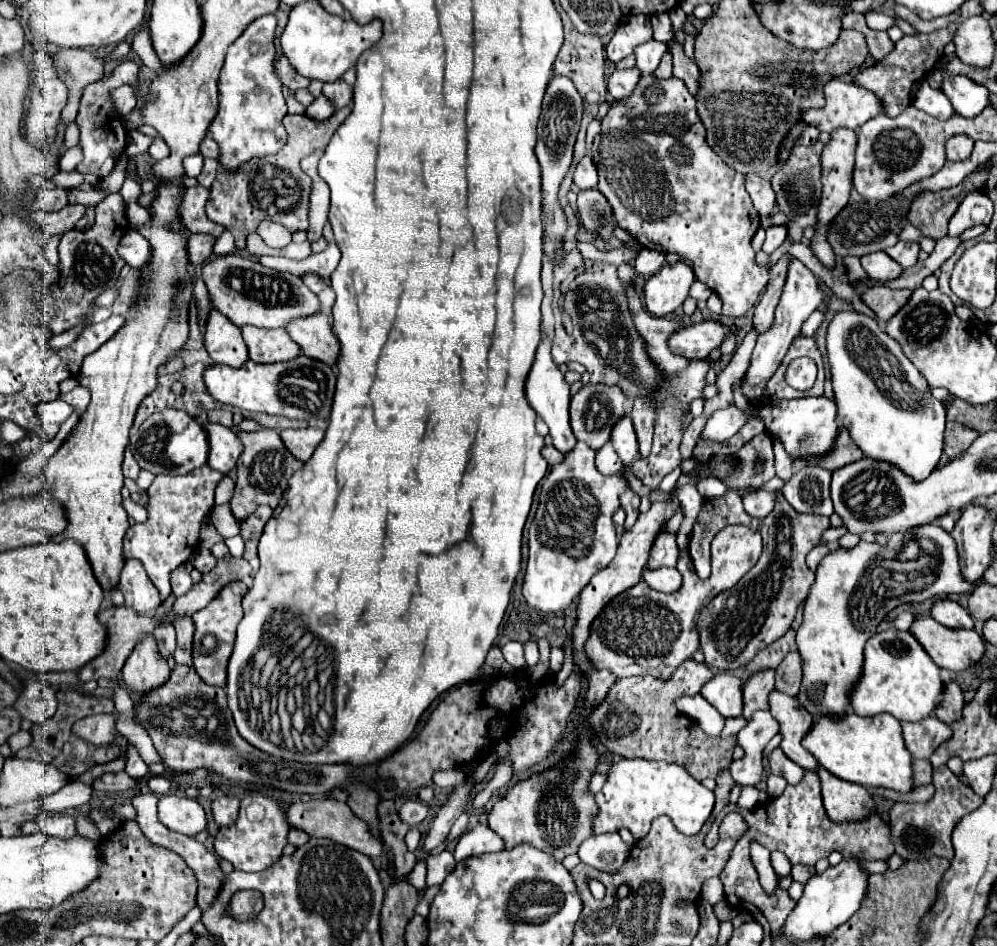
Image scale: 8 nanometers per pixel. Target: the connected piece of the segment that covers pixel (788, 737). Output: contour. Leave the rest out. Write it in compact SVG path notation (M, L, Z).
M774 691L770 697L770 711L780 723L780 735L782 735L780 747L786 753L786 757L798 763L806 771L816 771L820 763L814 759L812 753L808 753L802 747L802 739L812 727L810 713L806 713L806 709L800 709L796 697L778 691Z

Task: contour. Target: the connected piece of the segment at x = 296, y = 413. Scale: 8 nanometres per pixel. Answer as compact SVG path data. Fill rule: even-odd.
M300 355L296 357L296 361L272 363L272 365L256 365L254 361L246 361L240 369L232 369L228 365L226 367L210 365L204 371L204 381L210 395L224 405L232 405L242 411L310 421L318 417L320 419L330 417L336 375L328 365L310 359L306 355Z

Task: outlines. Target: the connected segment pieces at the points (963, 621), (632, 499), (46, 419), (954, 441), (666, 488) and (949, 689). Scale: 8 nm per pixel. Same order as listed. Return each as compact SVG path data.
M940 599L932 605L932 617L950 629L974 629L972 615L952 599Z
M626 489L622 495L620 495L620 503L622 503L622 509L626 511L626 523L624 527L628 529L636 517L638 517L638 505L640 505L640 497L632 491L632 489Z
M62 399L46 401L36 407L36 415L42 423L62 423L66 417L70 417L70 413L72 413L72 407Z
M946 423L944 431L944 453L946 455L960 455L968 445L978 437L978 433L962 423Z
M678 466L676 467L676 469L674 469L674 471L672 471L666 477L664 477L664 479L658 486L658 489L660 489L660 491L669 493L680 476L681 476L680 466Z
M948 681L948 683L946 683L946 689L944 689L942 705L936 709L934 715L936 715L942 723L952 725L954 721L960 719L962 709L964 709L964 697L962 697L962 691L960 691L960 687L958 687L954 681Z

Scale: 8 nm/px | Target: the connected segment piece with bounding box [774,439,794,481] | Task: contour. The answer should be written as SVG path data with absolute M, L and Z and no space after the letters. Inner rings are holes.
M774 439L774 455L776 455L776 475L782 481L788 481L792 477L792 459L784 453L784 449L780 449L780 443Z

